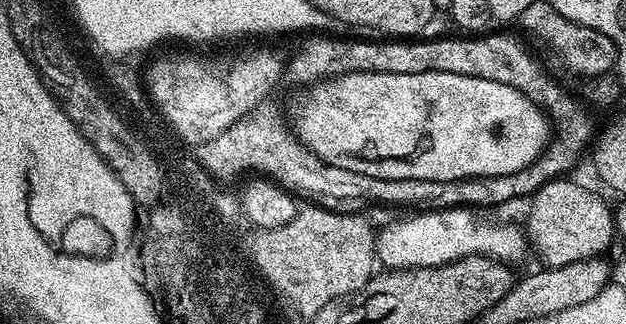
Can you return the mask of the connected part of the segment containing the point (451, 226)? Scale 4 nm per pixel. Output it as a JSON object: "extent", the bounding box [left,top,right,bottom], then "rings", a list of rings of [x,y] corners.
{"extent":[377,209,529,271],"rings":[[[431,209],[428,212],[428,215],[415,215],[412,219],[391,223],[384,231],[378,232],[377,259],[384,268],[405,271],[408,267],[436,267],[470,255],[487,255],[491,259],[498,259],[500,263],[516,265],[526,257],[527,251],[529,255],[529,244],[522,226],[500,221],[482,223],[475,219],[476,212],[471,209]]]}

